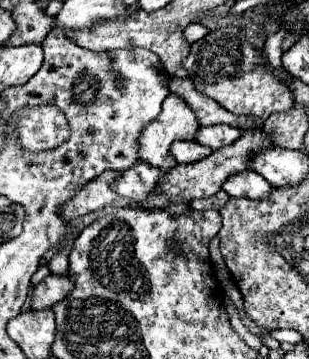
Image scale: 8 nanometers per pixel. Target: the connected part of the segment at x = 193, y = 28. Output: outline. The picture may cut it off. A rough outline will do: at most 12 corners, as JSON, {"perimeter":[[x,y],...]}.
{"perimeter":[[194,23],[184,30],[184,37],[190,44],[209,33],[205,26]]}

